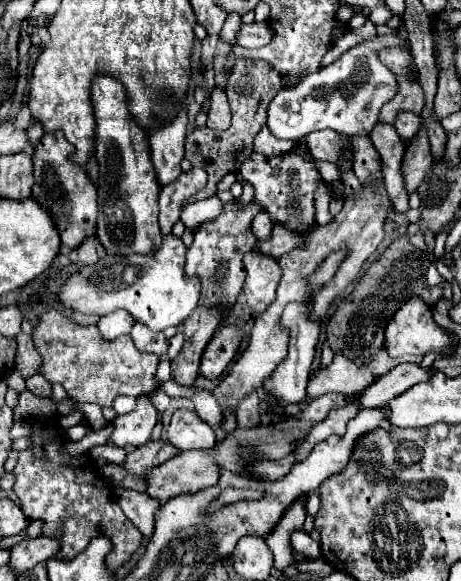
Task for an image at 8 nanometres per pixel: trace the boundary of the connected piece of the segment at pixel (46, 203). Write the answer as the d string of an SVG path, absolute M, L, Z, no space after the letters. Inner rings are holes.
M54 130L54 132L44 132L32 156L34 178L36 178L32 196L52 214L52 218L58 224L62 244L68 248L76 248L96 232L96 214L98 214L96 188L90 182L86 170L70 160L72 154L74 154L74 146L64 138L60 130Z

